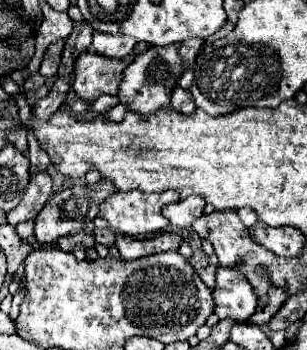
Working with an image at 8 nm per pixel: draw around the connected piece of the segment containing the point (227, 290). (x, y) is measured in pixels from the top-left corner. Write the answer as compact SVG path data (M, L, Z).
M218 266L216 270L216 288L212 290L214 294L214 312L218 318L230 318L234 322L246 322L254 312L258 298L248 286L248 280L244 274L236 270L228 270Z

